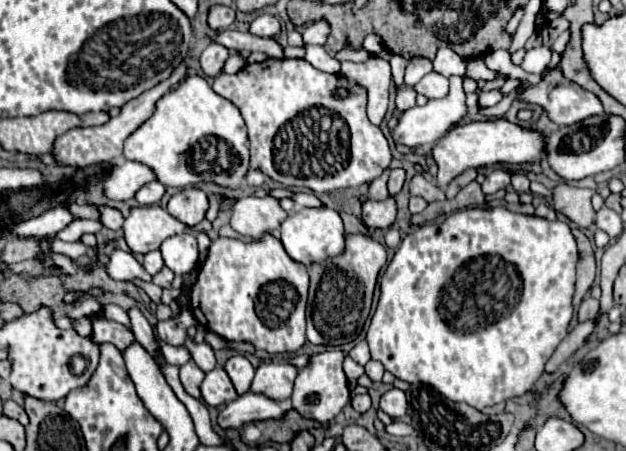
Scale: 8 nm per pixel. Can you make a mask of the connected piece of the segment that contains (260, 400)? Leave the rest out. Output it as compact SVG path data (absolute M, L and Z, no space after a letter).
M245 392L237 400L229 402L217 416L217 424L223 430L229 428L241 428L243 424L255 422L255 420L267 420L267 418L281 418L285 412L283 404L273 402L261 394Z

